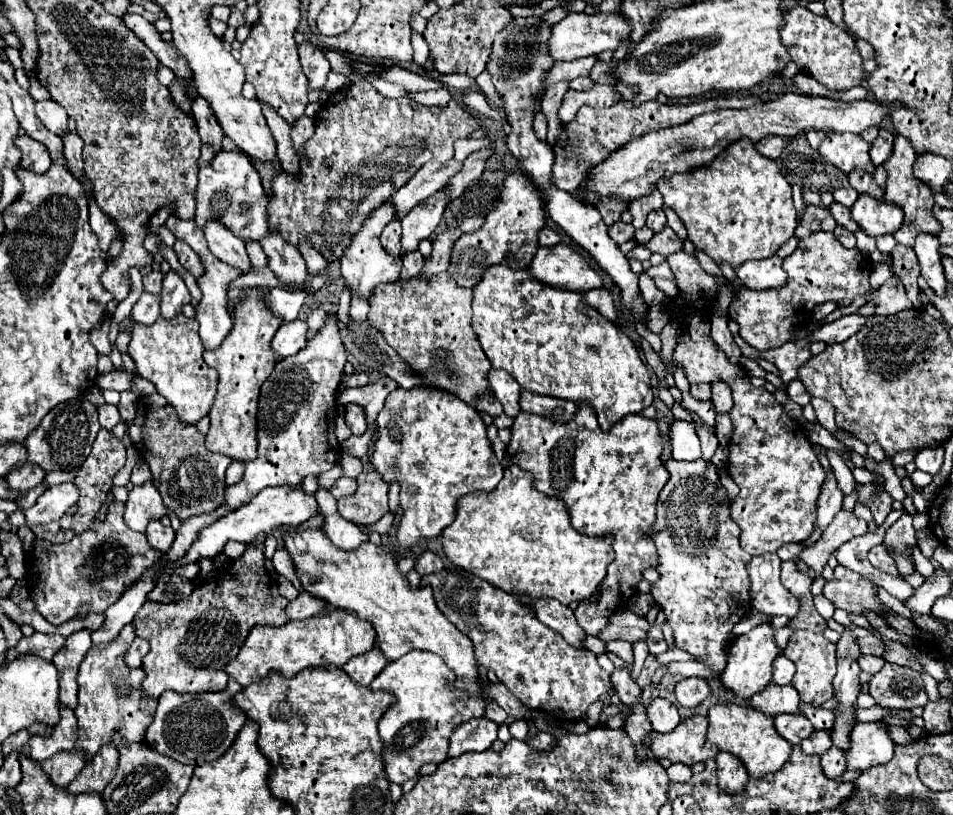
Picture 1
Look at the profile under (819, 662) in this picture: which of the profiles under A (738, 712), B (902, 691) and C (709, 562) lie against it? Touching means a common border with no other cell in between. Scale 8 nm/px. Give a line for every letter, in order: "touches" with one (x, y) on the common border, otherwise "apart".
A: apart
B: apart
C: apart

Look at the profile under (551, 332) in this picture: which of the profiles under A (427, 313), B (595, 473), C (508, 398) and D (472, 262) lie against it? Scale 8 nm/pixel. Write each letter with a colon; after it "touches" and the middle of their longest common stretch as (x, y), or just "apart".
A: touches (476, 333)
B: touches (597, 418)
C: touches (509, 375)
D: touches (497, 264)

